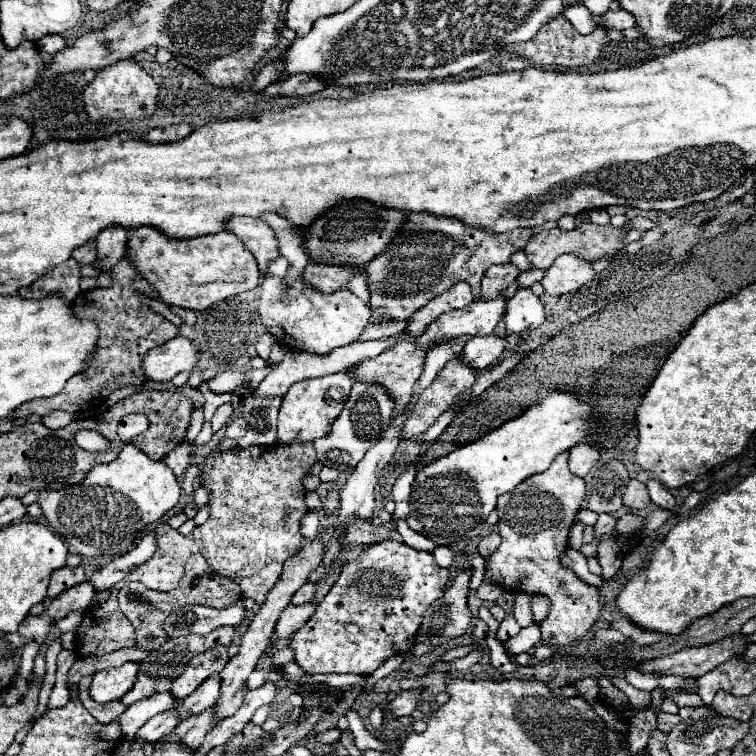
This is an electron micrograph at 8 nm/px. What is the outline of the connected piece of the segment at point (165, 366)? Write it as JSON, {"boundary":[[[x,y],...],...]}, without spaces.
{"boundary":[[[177,336],[159,348],[153,348],[153,352],[147,352],[145,356],[145,378],[167,382],[175,374],[183,370],[191,370],[199,360],[199,350],[193,346],[189,338]]]}

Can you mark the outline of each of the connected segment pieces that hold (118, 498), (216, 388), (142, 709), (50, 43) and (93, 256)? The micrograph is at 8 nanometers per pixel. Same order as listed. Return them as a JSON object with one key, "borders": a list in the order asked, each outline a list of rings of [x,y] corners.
{"borders":[[[[127,444],[123,452],[109,464],[99,464],[85,476],[81,484],[75,484],[73,488],[63,488],[63,490],[43,490],[39,492],[37,504],[41,506],[47,524],[69,544],[71,552],[81,554],[81,556],[123,556],[131,548],[135,548],[137,540],[143,536],[145,528],[153,522],[157,522],[165,512],[177,506],[181,496],[181,488],[177,484],[175,474],[165,462],[155,462],[145,452],[135,448],[133,444]]],[[[227,370],[217,374],[215,378],[211,378],[207,382],[211,392],[235,392],[239,390],[239,386],[247,384],[251,378],[247,376],[247,372],[239,372],[239,370]]],[[[171,692],[159,694],[159,696],[149,696],[149,700],[143,700],[135,706],[129,706],[117,720],[121,726],[121,734],[125,740],[133,740],[137,730],[145,724],[145,720],[153,718],[159,712],[171,710],[175,706],[175,696]]],[[[49,34],[49,36],[43,36],[43,38],[37,42],[37,48],[43,50],[43,52],[49,52],[49,54],[55,54],[55,52],[59,52],[61,48],[65,48],[65,40],[63,40],[63,36]]],[[[89,240],[89,244],[77,248],[73,252],[73,258],[79,262],[79,264],[93,264],[97,260],[97,252],[95,252],[95,240]]]]}

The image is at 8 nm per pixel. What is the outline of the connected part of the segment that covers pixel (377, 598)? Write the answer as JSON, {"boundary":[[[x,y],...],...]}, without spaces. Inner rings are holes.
{"boundary":[[[387,540],[365,548],[357,560],[347,562],[329,590],[329,594],[319,602],[313,616],[301,626],[289,644],[295,650],[295,662],[307,674],[329,674],[329,672],[351,672],[369,676],[387,658],[409,650],[413,636],[421,624],[425,610],[445,594],[451,574],[447,568],[439,568],[431,552],[419,552],[407,544]]]}

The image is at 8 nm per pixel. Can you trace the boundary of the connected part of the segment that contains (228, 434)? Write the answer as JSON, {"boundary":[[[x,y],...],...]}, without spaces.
{"boundary":[[[239,416],[239,418],[235,418],[235,420],[225,428],[225,438],[235,440],[235,438],[245,436],[245,432],[247,432],[247,424],[245,424],[245,420]]]}

